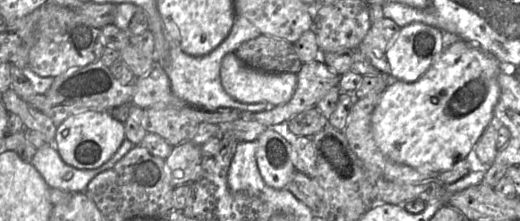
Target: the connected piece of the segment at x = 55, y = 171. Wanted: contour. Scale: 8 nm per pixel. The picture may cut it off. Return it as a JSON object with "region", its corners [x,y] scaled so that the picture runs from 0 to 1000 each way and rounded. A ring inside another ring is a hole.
{"region":[[[240,629],[221,697],[204,738],[183,765],[150,765],[129,742],[104,652],[73,670],[60,738],[96,851],[112,851],[135,873],[163,869],[183,796],[215,760],[256,661],[252,638]]]}

